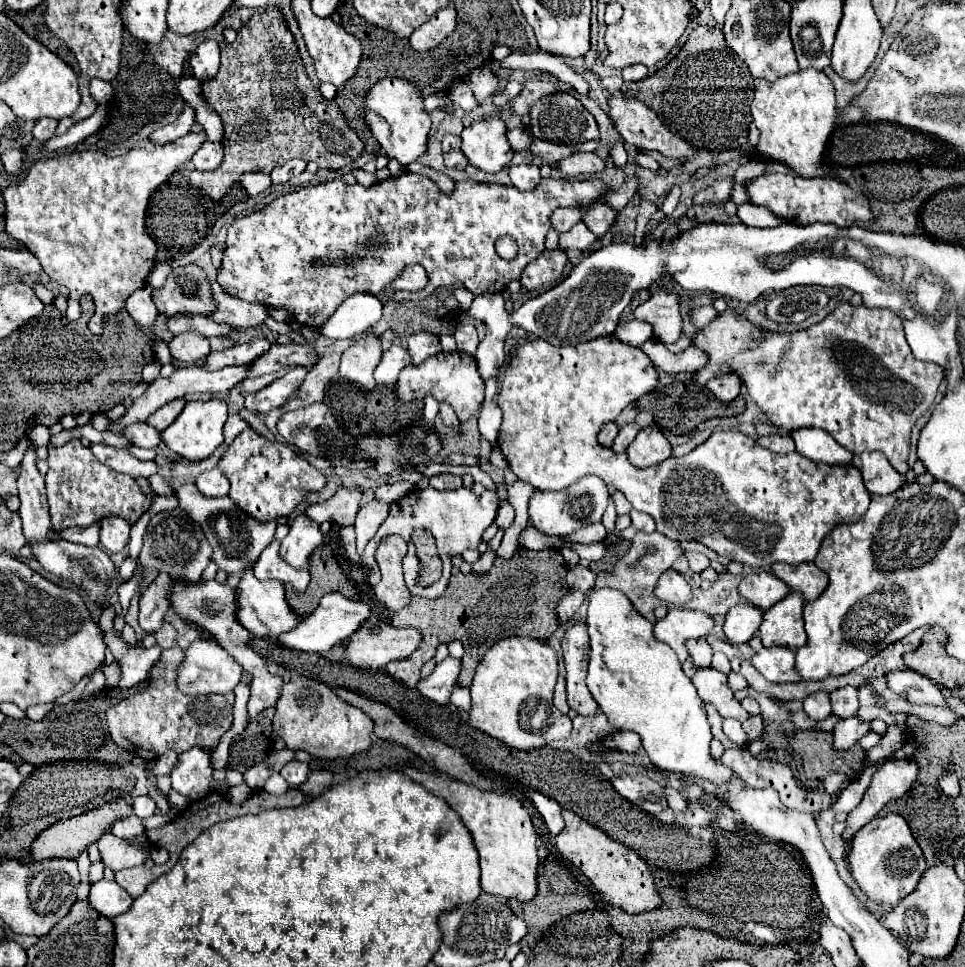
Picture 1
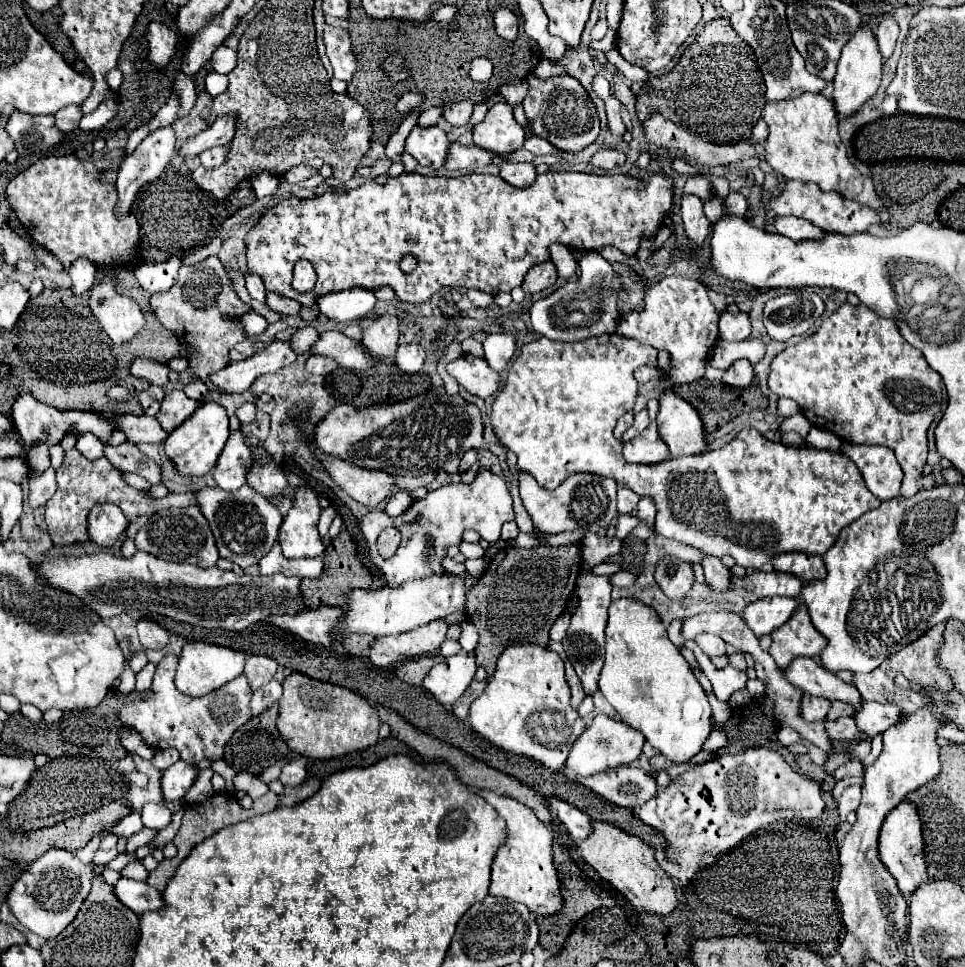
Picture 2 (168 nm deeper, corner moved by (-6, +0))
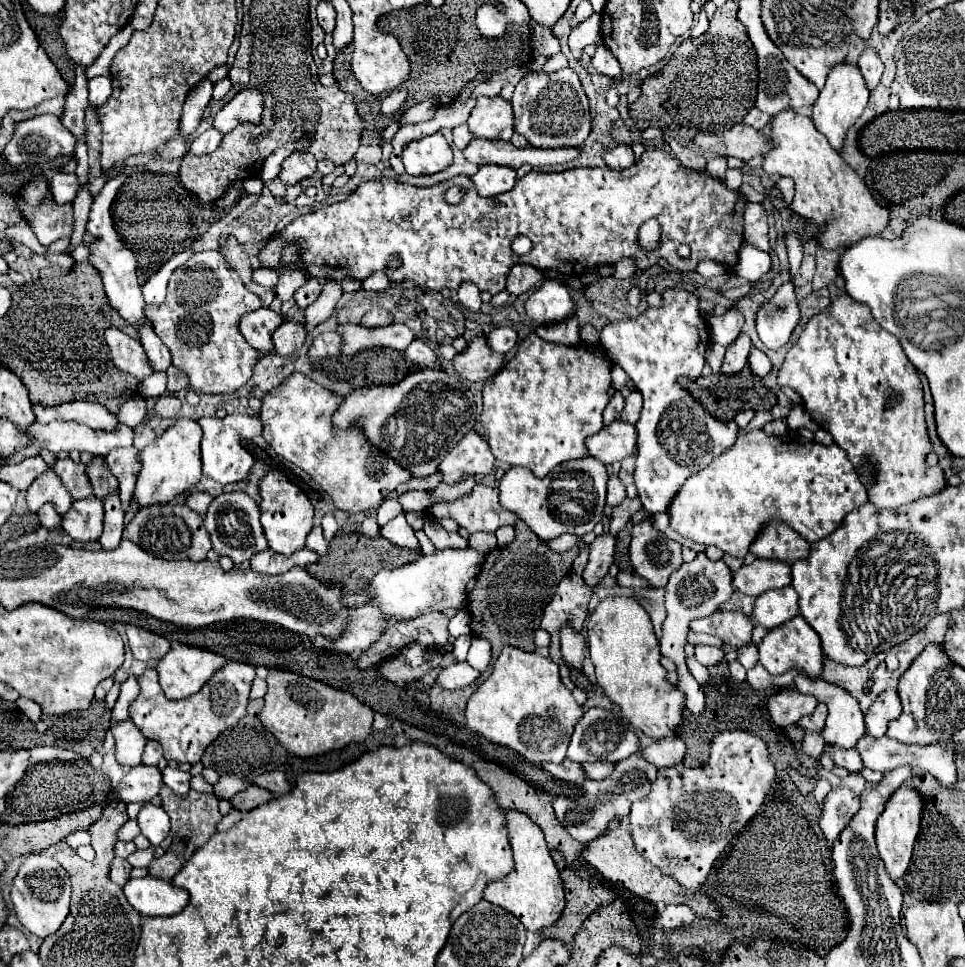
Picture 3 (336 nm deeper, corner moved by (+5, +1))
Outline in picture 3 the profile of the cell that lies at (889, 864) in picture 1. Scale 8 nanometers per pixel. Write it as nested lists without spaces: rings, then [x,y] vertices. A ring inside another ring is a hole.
[[[904,783],[900,789],[892,793],[884,813],[880,815],[880,821],[876,825],[876,845],[886,865],[886,871],[892,873],[892,879],[902,879],[910,865],[910,855],[918,835],[918,825],[920,825],[920,813],[922,813],[922,797],[918,797],[918,793]]]

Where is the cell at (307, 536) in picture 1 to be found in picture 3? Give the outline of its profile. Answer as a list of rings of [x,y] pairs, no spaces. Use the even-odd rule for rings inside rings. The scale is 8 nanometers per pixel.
[[[270,471],[260,479],[260,493],[260,521],[264,527],[264,535],[268,539],[268,547],[282,555],[290,555],[298,549],[304,549],[306,537],[314,521],[314,507],[308,495],[280,471]]]

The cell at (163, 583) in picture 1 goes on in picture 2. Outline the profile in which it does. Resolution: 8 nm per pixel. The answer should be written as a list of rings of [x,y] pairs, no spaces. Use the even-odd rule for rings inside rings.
[[[139,620],[137,622],[137,632],[139,632],[139,640],[141,640],[143,648],[161,650],[161,648],[165,648],[169,644],[169,632],[163,630],[157,622]]]

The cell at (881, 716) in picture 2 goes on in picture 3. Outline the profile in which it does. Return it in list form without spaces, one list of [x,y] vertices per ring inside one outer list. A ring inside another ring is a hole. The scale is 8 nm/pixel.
[[[886,689],[878,695],[878,699],[870,705],[866,713],[866,733],[872,737],[882,737],[888,729],[888,723],[898,719],[902,713],[902,703],[896,691]]]

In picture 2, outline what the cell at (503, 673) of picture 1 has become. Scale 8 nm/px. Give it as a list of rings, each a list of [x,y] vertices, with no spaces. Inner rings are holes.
[[[535,644],[509,646],[501,654],[495,676],[471,704],[469,718],[473,728],[495,746],[513,754],[525,754],[553,772],[565,768],[573,742],[585,730],[585,722],[571,706],[561,656]]]

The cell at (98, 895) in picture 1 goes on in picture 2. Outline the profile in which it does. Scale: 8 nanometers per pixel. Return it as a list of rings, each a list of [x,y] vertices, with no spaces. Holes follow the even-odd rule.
[[[121,878],[113,890],[115,890],[117,898],[125,906],[129,906],[135,914],[145,914],[145,912],[159,910],[165,906],[163,894],[159,890],[155,890],[153,886],[149,886],[147,882],[135,882],[129,878]]]

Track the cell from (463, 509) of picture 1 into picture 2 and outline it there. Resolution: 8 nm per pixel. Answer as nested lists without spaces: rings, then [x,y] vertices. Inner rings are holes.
[[[479,470],[473,484],[445,484],[429,492],[423,500],[413,502],[409,510],[397,518],[387,516],[381,508],[367,512],[361,522],[361,530],[369,544],[371,562],[383,572],[389,586],[401,586],[401,582],[407,582],[409,578],[425,578],[433,572],[443,574],[445,570],[441,568],[441,558],[445,558],[445,548],[459,546],[463,530],[475,530],[483,540],[495,544],[501,536],[501,526],[509,520],[515,520],[515,510],[507,484],[497,474]],[[389,526],[401,530],[401,544],[391,558],[381,558],[375,542],[379,532]]]

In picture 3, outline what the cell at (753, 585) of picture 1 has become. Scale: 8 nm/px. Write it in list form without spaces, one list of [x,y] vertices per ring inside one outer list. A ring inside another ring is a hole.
[[[756,559],[750,565],[742,565],[734,575],[734,587],[744,595],[758,597],[768,589],[782,589],[790,585],[790,565],[782,561]]]

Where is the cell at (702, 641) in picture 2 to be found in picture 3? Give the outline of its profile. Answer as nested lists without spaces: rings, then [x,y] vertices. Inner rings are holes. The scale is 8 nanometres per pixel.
[[[688,633],[688,643],[690,645],[714,645],[714,647],[722,647],[722,641],[714,635],[704,635],[704,633]]]

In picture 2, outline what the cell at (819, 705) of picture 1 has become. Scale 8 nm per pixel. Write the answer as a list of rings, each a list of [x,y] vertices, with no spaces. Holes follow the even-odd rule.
[[[803,694],[801,698],[801,718],[807,722],[823,720],[831,708],[831,702],[825,698],[815,698],[809,694]]]

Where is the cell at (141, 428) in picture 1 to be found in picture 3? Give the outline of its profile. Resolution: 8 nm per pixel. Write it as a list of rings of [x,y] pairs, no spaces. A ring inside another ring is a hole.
[[[72,401],[62,403],[56,407],[42,407],[34,405],[34,415],[38,423],[50,423],[50,421],[78,421],[98,431],[110,431],[122,427],[118,417],[110,413],[104,405],[88,403],[88,401]]]

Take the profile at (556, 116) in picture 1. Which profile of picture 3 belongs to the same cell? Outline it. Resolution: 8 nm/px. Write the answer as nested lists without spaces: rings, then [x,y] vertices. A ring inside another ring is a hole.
[[[560,69],[554,73],[530,71],[518,81],[510,103],[514,107],[514,131],[524,135],[532,147],[580,147],[590,133],[592,119],[588,111],[588,99],[584,95],[578,75],[572,69]]]

